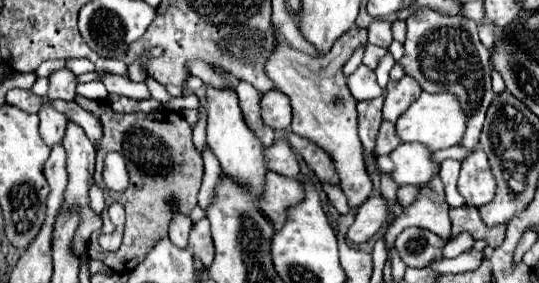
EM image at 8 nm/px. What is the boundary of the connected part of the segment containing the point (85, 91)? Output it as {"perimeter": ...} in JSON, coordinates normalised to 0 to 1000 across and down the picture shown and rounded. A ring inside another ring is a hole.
{"perimeter":[[[184,286],[147,297],[141,332],[169,353],[195,353],[200,339],[195,304]]]}

